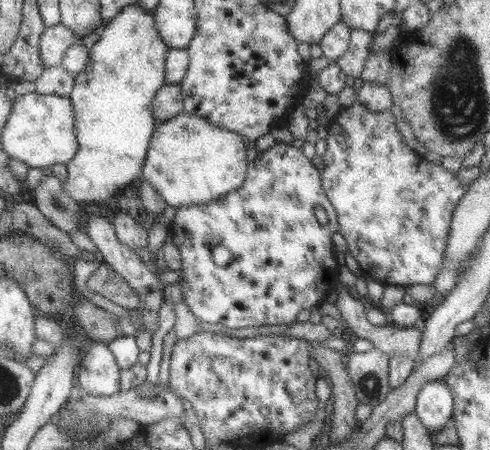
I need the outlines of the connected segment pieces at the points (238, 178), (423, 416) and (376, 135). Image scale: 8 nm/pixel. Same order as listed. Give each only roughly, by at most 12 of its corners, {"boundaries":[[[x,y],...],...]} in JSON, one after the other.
{"boundaries":[[[189,112],[155,123],[141,178],[171,208],[241,187],[251,144]],[[445,378],[421,384],[415,414],[439,433],[452,414]],[[389,109],[326,123],[321,186],[365,277],[433,284],[468,185]]]}

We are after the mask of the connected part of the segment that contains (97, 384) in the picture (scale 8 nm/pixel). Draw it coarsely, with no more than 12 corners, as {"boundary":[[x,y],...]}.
{"boundary":[[85,339],[78,384],[91,396],[119,391],[106,343]]}

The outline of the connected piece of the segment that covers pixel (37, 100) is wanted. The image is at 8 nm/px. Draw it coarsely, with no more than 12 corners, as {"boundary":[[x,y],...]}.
{"boundary":[[18,96],[1,133],[5,152],[33,168],[80,151],[70,97]]}

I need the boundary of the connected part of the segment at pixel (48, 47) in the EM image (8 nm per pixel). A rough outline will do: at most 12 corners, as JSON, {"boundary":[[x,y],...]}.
{"boundary":[[63,24],[46,29],[41,52],[47,67],[63,65],[78,40]]}

